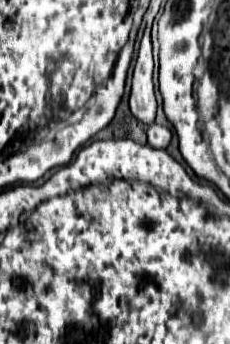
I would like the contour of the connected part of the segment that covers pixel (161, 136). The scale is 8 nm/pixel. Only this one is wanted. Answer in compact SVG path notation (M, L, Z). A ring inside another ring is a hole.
M153 123L153 125L149 125L149 129L147 129L147 139L149 139L149 145L151 145L151 147L155 147L155 149L165 149L165 147L169 145L169 141L171 141L171 131L169 131L167 127L163 127L163 125Z

